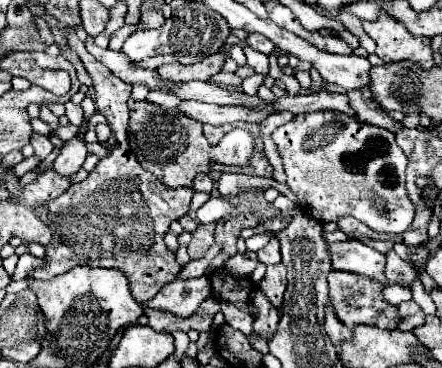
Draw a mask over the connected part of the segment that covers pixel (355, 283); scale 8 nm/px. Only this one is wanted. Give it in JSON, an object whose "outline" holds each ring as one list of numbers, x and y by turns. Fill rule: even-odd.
{"outline":[[331,271,327,279,329,279,329,297,333,301,335,313,347,327,367,323,367,325,395,329,397,323,401,321,401,317,397,313,397,307,383,301,383,297,381,297,383,285,379,285,377,281,371,281,371,279,355,275,355,273,343,273,343,271]]}

